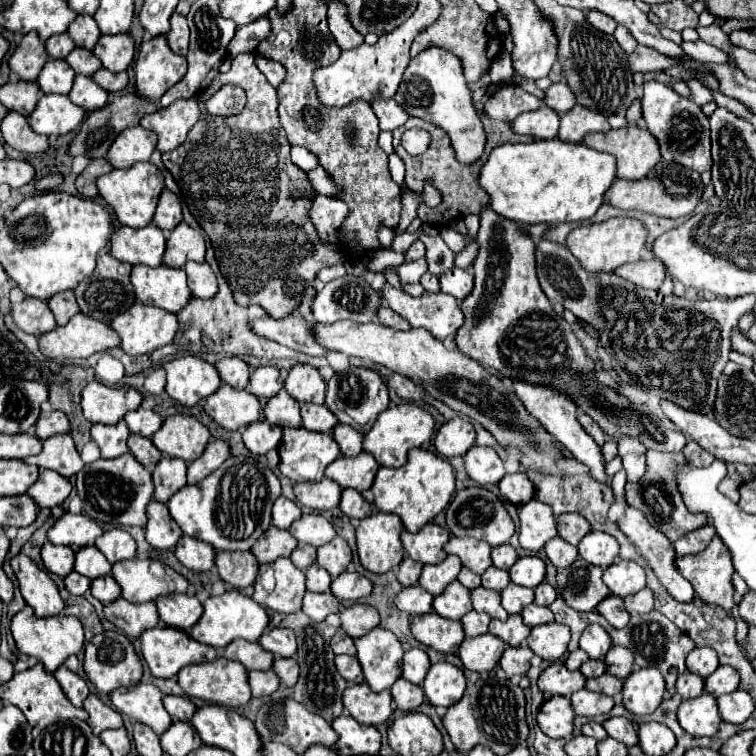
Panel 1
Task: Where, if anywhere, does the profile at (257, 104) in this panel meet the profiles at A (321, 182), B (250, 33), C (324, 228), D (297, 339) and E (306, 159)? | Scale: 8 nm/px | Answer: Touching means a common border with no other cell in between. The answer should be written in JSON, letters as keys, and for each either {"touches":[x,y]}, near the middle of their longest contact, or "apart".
{"A":{"touches":[309,183]},"B":{"touches":[242,53]},"C":{"touches":[310,218]},"D":{"touches":[279,318]},"E":{"touches":[294,163]}}

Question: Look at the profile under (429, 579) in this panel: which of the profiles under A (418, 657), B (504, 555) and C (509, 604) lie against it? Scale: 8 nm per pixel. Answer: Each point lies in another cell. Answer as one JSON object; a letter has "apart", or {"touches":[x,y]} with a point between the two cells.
{"A":"apart","B":"apart","C":"apart"}

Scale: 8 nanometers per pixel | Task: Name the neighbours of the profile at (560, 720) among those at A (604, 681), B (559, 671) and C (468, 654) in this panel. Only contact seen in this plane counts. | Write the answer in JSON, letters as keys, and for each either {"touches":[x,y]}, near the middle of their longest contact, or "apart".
{"A":"apart","B":{"touches":[559,695]},"C":"apart"}

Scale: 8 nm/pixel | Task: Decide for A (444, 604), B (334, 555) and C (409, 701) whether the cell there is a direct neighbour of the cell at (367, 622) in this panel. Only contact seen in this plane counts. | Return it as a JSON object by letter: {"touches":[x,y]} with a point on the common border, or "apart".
{"A":"apart","B":"apart","C":"apart"}

